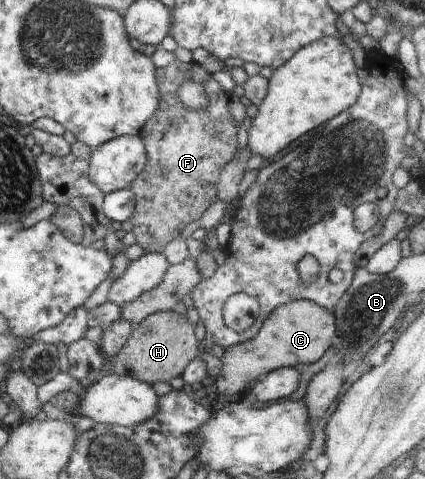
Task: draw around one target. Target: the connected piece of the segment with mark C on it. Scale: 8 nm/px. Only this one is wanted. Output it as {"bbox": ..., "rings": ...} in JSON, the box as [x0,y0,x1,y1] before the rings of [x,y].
{"bbox":[216,300,336,396],"rings":[[[293,300],[275,308],[269,317],[263,321],[257,335],[249,341],[225,350],[222,360],[222,372],[216,377],[217,393],[231,396],[245,391],[245,386],[254,381],[261,381],[270,371],[283,367],[301,367],[321,359],[336,335],[334,311],[323,309],[311,300]]]}

